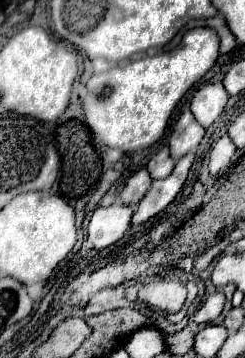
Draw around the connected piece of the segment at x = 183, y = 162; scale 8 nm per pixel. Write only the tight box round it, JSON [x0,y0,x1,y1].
[131,153,195,223]

